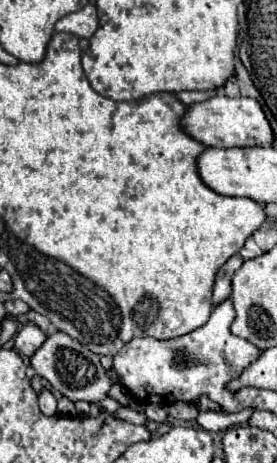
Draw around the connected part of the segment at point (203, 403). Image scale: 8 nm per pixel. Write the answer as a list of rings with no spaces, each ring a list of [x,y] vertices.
[[[202,394],[202,396],[196,400],[196,408],[198,408],[200,412],[208,412],[208,410],[212,410],[212,412],[220,412],[220,410],[222,410],[222,406],[220,406],[218,402],[210,400],[206,394]]]

